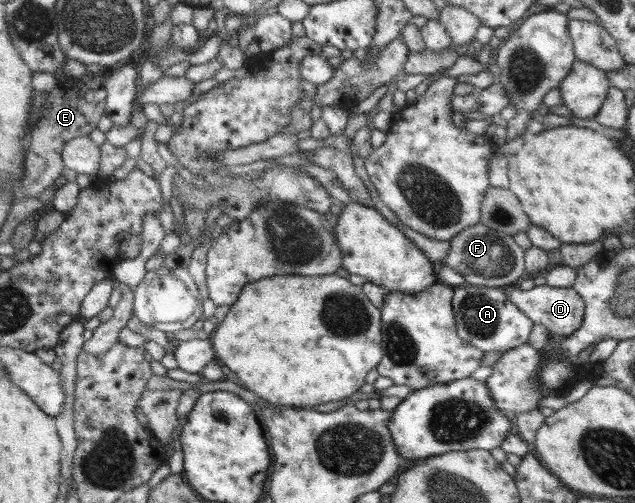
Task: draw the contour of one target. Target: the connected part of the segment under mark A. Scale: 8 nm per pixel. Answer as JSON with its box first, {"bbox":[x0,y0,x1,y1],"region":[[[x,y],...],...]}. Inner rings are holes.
{"bbox":[452,282,534,352],"region":[[[468,282],[453,287],[452,312],[456,334],[474,349],[485,352],[505,352],[528,343],[534,323],[508,300],[502,288],[474,286]]]}

